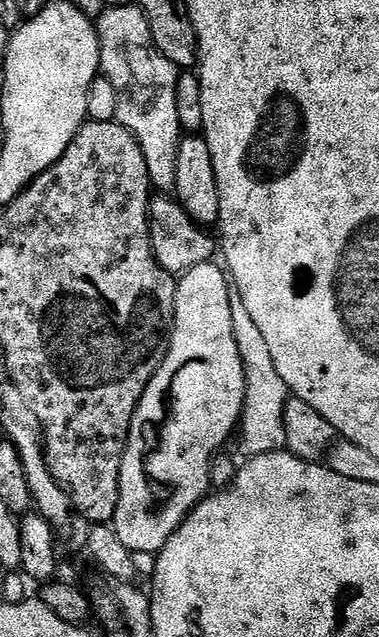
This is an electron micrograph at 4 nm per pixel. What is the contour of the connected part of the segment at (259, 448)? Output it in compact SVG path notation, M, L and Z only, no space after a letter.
M230 290L230 313L234 317L234 337L238 341L238 353L242 357L242 365L246 373L246 401L244 412L240 418L238 439L240 435L240 451L245 460L258 457L262 453L274 453L286 448L286 401L290 392L286 381L278 374L274 366L274 357L266 345L266 337L262 337L262 329L250 317L246 305L242 305L242 297L236 290Z

